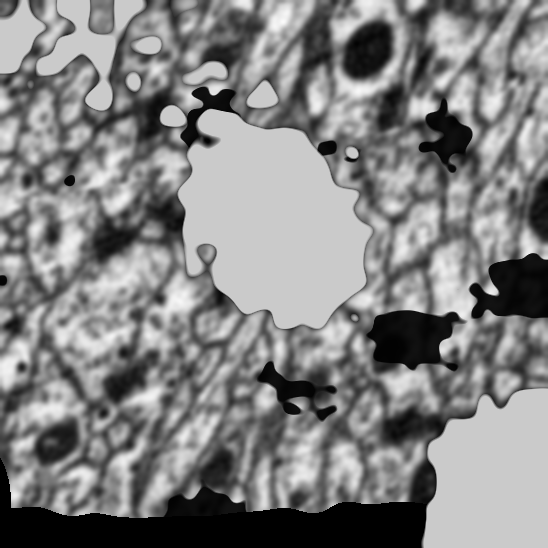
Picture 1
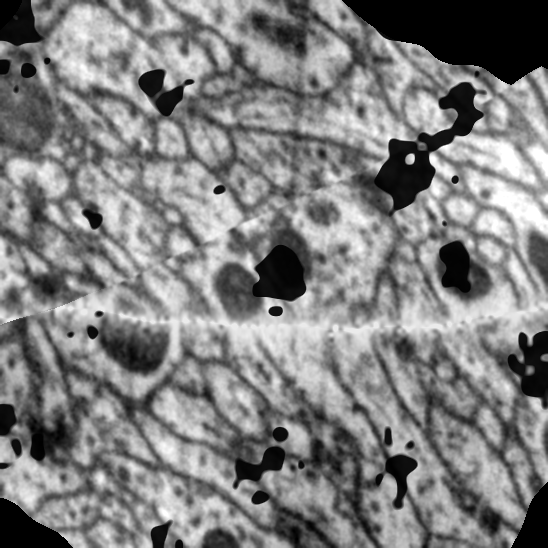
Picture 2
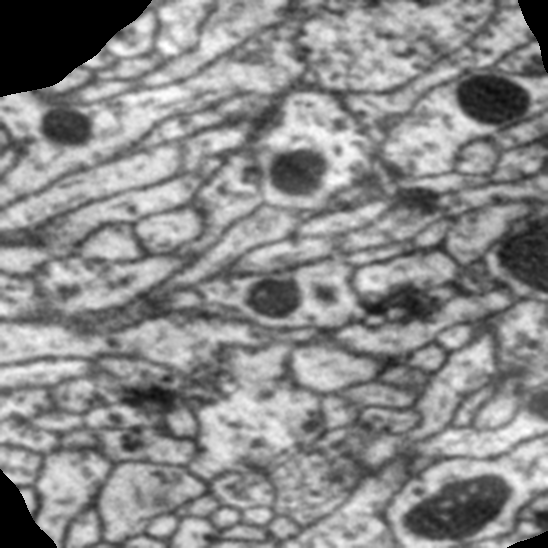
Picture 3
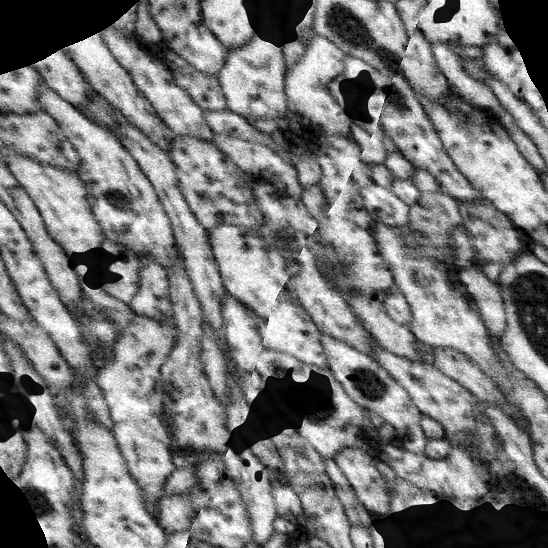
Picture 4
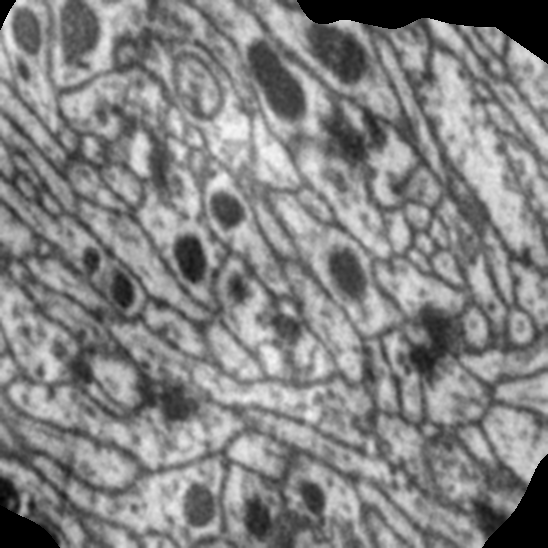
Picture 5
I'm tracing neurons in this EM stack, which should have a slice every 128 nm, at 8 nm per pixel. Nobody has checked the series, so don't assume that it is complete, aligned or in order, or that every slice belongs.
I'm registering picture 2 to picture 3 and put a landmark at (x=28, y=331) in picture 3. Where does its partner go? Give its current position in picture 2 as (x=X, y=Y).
(x=414, y=478)

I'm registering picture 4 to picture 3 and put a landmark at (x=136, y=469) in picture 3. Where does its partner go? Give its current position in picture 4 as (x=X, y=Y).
(x=297, y=122)

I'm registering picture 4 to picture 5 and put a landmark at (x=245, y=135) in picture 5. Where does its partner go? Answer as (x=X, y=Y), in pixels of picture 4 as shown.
(x=440, y=382)

